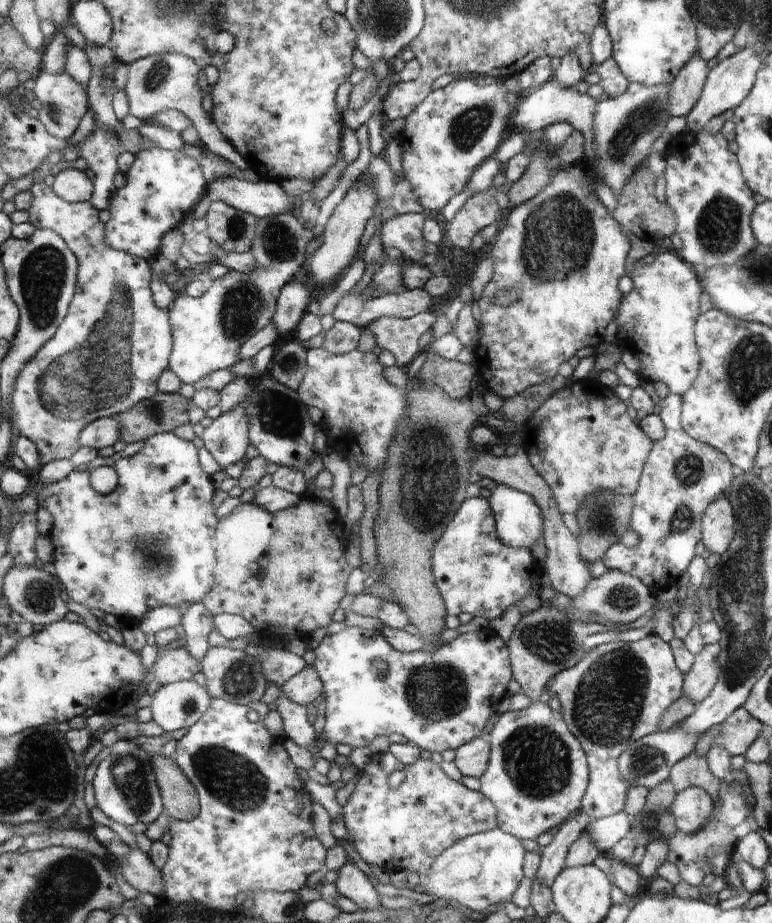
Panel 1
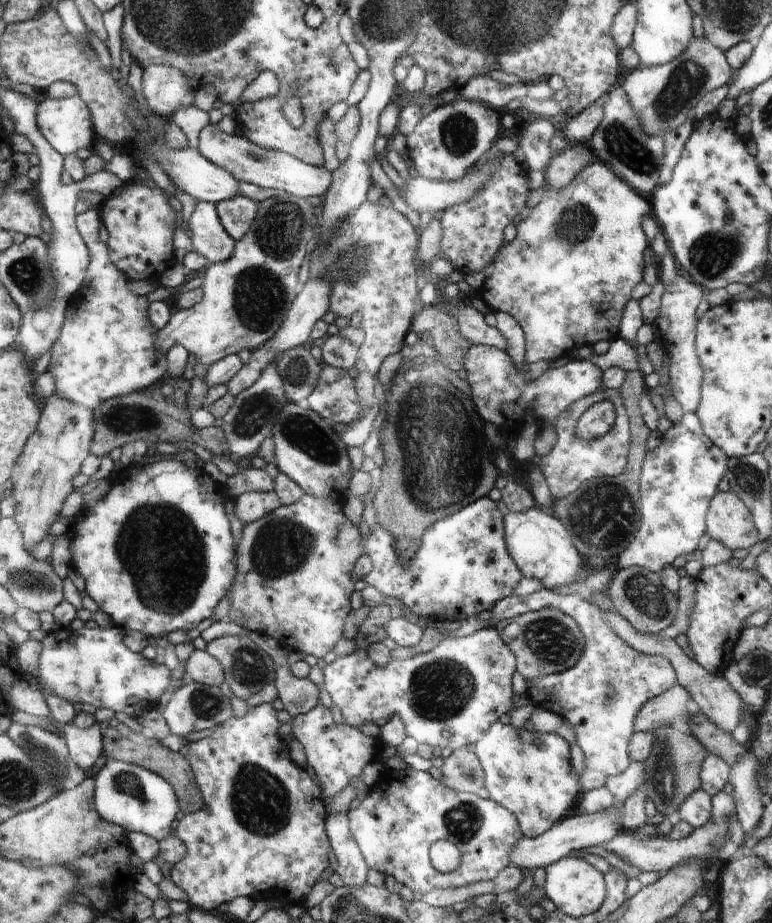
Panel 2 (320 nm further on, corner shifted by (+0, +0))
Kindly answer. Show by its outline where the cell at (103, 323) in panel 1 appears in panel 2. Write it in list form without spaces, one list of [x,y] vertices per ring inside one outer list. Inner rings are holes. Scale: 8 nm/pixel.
[[[90,208],[84,214],[78,214],[75,222],[78,234],[88,248],[90,264],[86,270],[83,286],[70,297],[63,328],[53,345],[48,371],[55,379],[55,393],[68,399],[71,403],[80,403],[94,410],[108,399],[123,397],[124,394],[146,389],[157,381],[161,381],[166,376],[164,366],[166,366],[167,358],[158,353],[154,346],[157,330],[152,327],[147,316],[151,306],[148,298],[132,292],[131,280],[112,263],[106,244],[102,244],[98,238],[98,232],[102,228],[100,214]]]

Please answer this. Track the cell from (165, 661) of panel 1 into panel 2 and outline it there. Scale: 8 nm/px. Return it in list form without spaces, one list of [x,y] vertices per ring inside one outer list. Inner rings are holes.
[[[194,649],[190,658],[185,661],[184,668],[187,682],[218,687],[224,681],[220,662],[204,650]]]

